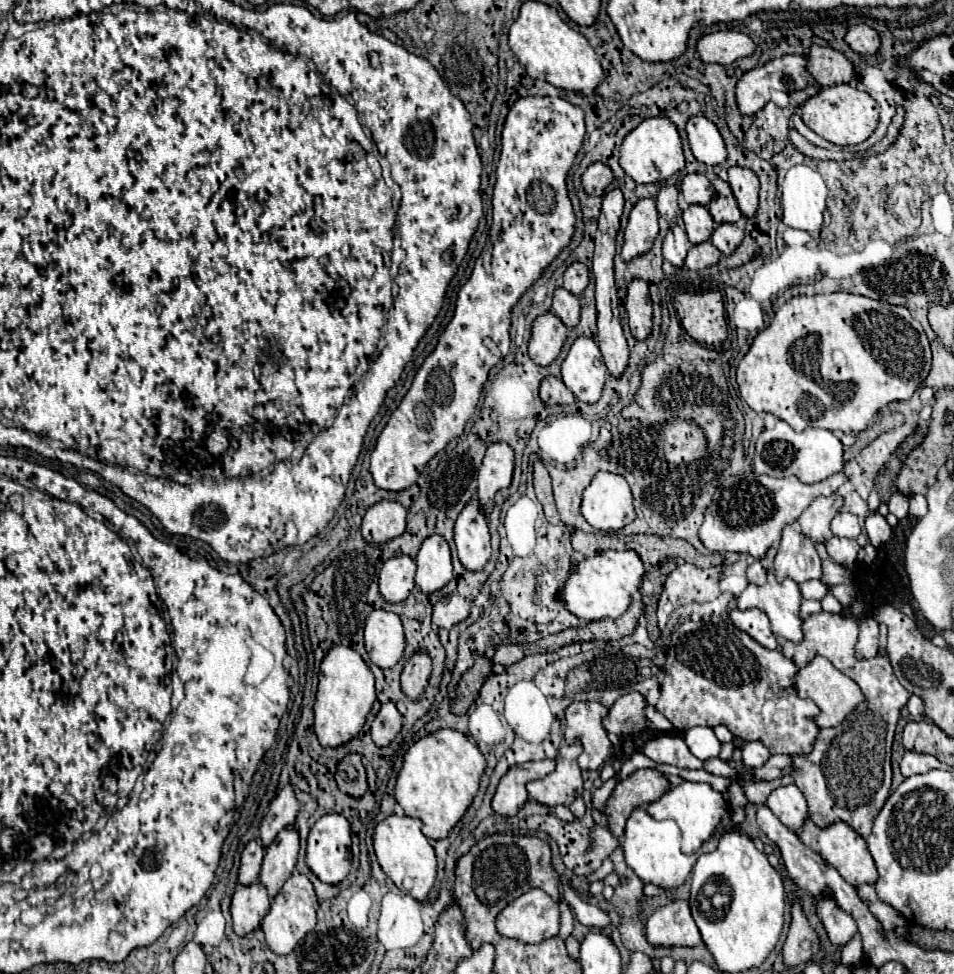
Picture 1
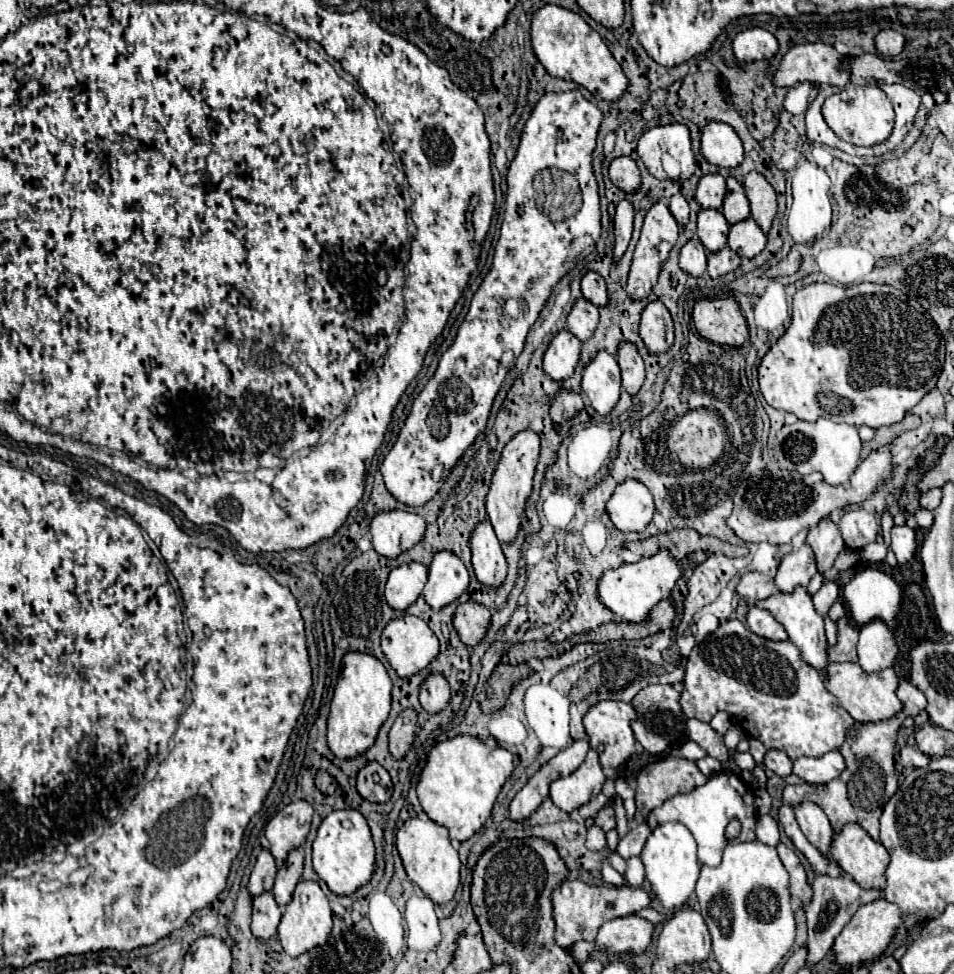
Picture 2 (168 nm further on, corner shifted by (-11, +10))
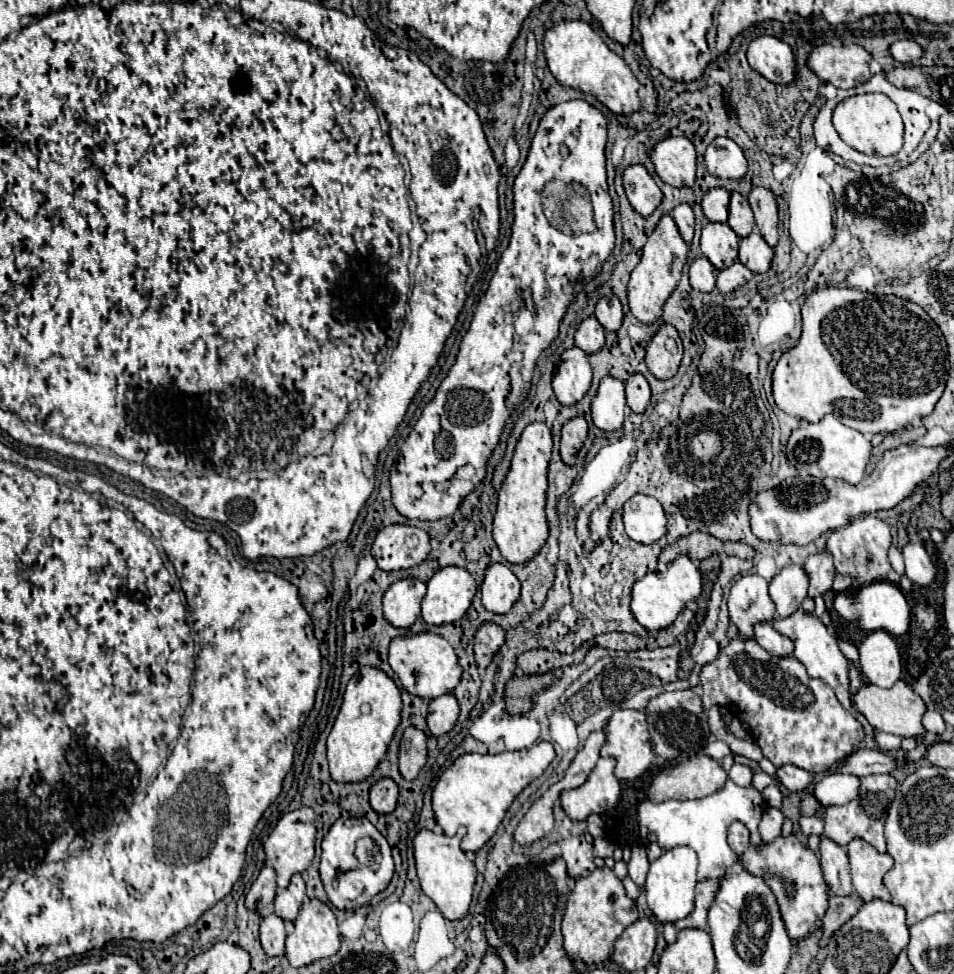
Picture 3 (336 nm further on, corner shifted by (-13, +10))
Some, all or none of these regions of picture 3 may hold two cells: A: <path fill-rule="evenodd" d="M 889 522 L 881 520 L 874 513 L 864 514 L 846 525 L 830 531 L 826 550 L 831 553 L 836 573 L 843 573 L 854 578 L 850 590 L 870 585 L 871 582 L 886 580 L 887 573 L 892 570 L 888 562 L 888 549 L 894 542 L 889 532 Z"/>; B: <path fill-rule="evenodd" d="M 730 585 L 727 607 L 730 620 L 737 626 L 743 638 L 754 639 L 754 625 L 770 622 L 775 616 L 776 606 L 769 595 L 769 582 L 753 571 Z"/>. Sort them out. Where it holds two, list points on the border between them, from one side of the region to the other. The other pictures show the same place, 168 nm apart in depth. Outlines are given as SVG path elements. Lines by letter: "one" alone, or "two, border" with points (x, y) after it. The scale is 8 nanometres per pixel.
A: one
B: one

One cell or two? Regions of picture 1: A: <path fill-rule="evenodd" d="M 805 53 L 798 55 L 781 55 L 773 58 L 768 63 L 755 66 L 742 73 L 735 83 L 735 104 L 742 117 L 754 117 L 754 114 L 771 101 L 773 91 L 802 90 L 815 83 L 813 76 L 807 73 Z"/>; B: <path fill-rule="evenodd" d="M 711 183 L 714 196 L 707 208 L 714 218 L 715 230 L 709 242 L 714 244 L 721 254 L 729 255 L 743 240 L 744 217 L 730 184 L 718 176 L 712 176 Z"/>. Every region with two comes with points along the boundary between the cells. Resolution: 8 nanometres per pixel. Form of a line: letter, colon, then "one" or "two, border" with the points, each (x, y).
A: one
B: two, border (742, 222), (722, 222), (715, 225)

